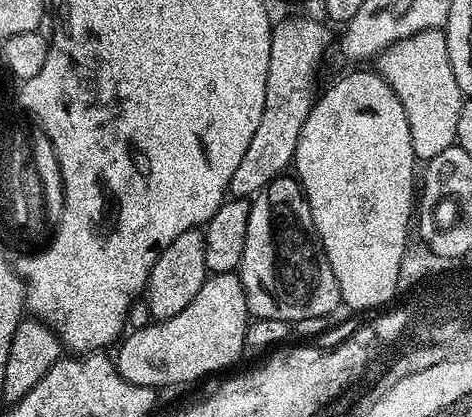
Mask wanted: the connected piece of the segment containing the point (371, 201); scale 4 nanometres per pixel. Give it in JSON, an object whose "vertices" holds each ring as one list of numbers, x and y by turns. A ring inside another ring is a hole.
{"vertices":[[378,71,351,72,348,76,340,78,336,84,331,84,327,89,318,93,313,107,305,118,305,126,301,126,301,134,297,138,297,150,293,161,293,172,300,184,303,185,303,193,307,196,309,210,313,210,313,226,319,235,325,254,329,258,329,266,333,266,333,276,337,278,339,287,339,298,344,305,363,312,366,308,382,309,390,305,395,291,399,288,399,276,404,275,403,256,409,252,407,246,407,235,413,232,413,213,417,208,417,161,413,150,413,138,409,134,409,118,405,118,405,106,393,94,389,82,380,76]]}

